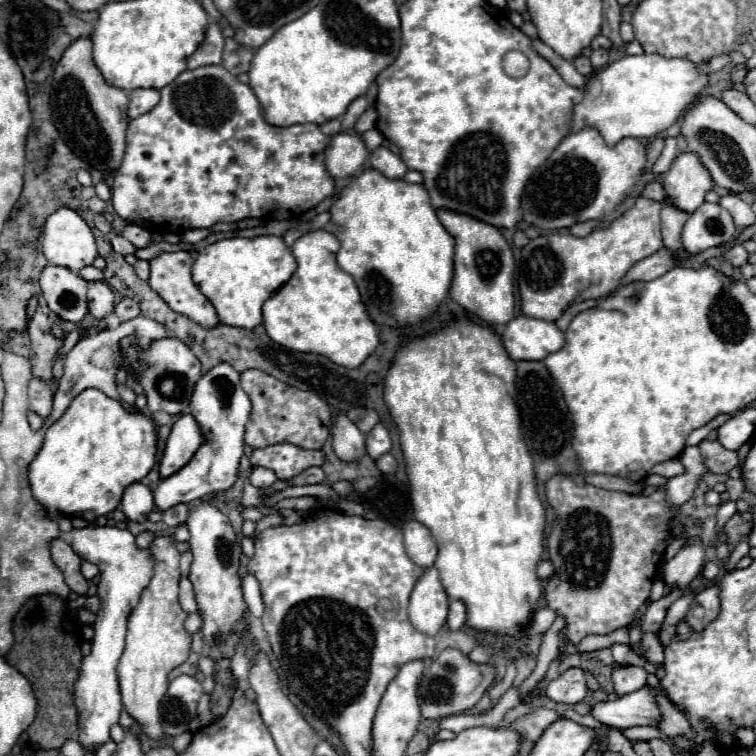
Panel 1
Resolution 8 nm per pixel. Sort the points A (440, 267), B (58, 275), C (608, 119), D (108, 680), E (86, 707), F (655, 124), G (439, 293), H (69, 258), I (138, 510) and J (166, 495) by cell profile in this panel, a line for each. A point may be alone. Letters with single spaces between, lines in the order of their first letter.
A G
B
C F
D E
H
I
J

